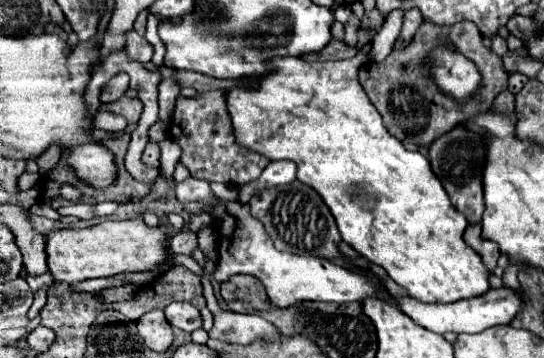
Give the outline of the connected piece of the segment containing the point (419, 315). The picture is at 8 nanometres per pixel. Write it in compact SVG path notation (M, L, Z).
M496 288L496 290L488 290L482 296L474 296L474 298L466 298L466 300L458 300L458 302L450 302L450 304L420 304L420 300L406 296L396 300L400 310L404 314L408 314L416 324L438 332L438 334L446 334L446 332L482 332L486 328L492 326L500 326L500 324L508 324L516 312L520 310L520 296L510 290L510 288Z

